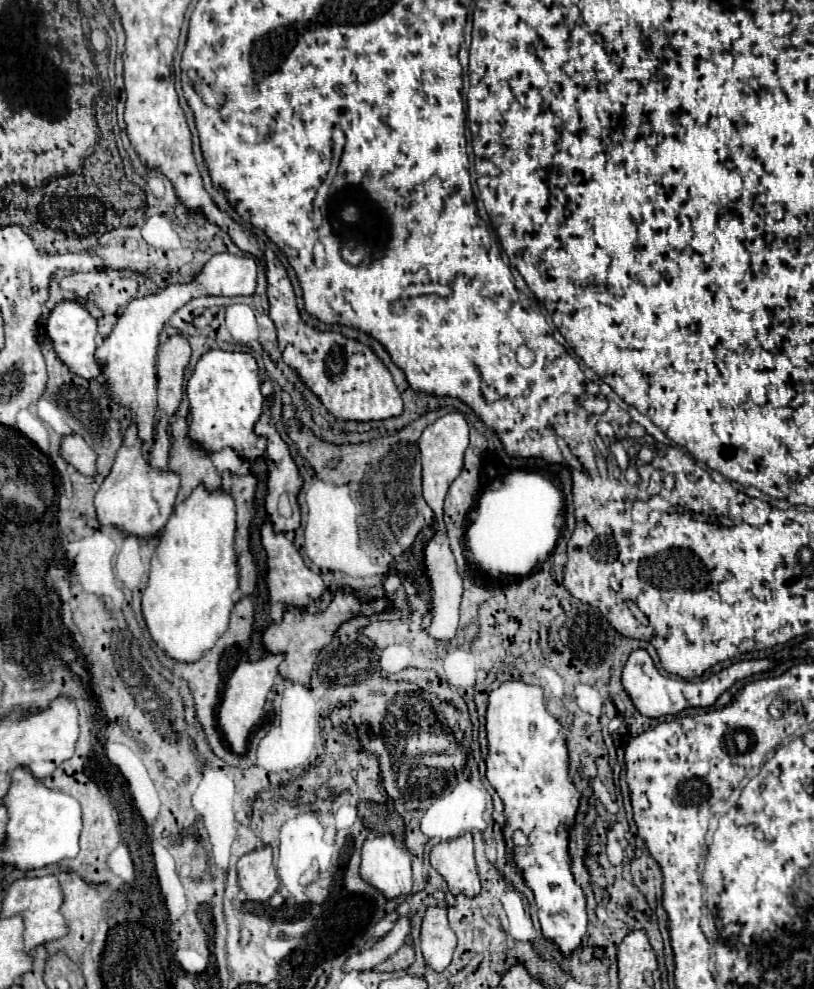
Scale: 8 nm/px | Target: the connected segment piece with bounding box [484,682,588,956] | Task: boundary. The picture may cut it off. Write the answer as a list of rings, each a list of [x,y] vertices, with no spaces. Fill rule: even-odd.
[[[502,682],[496,690],[488,694],[486,706],[486,740],[488,740],[488,758],[486,758],[486,778],[504,802],[506,824],[502,828],[506,846],[510,848],[512,834],[512,852],[514,864],[520,868],[524,884],[534,892],[538,906],[538,920],[542,926],[542,936],[558,946],[564,956],[570,956],[582,942],[586,934],[586,898],[580,886],[574,882],[568,868],[568,828],[576,820],[578,806],[568,802],[580,802],[580,794],[570,782],[568,776],[568,752],[560,734],[558,720],[546,710],[542,700],[540,686],[530,686],[524,682]]]

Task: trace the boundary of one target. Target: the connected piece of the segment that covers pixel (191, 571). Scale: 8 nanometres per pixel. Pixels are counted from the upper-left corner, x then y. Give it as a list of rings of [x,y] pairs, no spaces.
[[[198,486],[186,500],[176,504],[174,514],[170,516],[160,536],[160,544],[152,558],[148,588],[144,590],[144,596],[142,596],[142,614],[152,640],[172,660],[198,662],[228,628],[230,612],[240,596],[234,532],[236,532],[234,500],[222,490],[206,492],[204,486]]]

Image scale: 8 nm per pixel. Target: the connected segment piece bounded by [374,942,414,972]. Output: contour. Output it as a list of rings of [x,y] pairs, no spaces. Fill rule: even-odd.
[[[406,942],[406,944],[400,948],[400,952],[396,952],[396,956],[390,956],[388,960],[384,960],[384,964],[378,964],[374,970],[378,970],[378,972],[406,970],[412,962],[414,962],[414,948],[412,948],[412,944]]]

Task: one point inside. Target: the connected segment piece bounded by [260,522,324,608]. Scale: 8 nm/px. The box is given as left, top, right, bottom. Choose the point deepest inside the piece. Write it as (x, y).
(289, 581)

